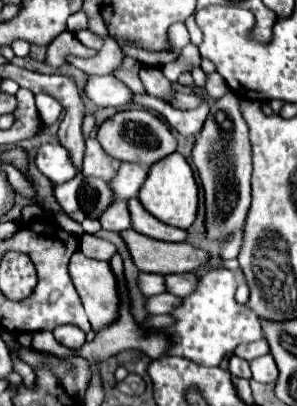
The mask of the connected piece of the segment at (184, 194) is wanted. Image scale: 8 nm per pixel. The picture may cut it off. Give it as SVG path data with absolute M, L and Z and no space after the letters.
M170 153L164 159L156 161L146 175L146 181L138 193L138 199L144 205L144 209L152 213L156 219L160 219L162 223L174 225L178 229L188 229L196 219L198 187L186 159L180 153Z

